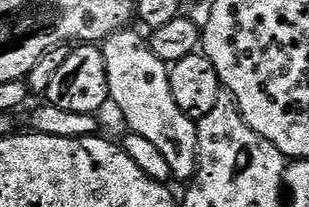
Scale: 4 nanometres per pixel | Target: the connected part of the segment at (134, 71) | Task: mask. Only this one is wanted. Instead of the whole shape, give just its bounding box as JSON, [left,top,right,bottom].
[100,27,198,182]

